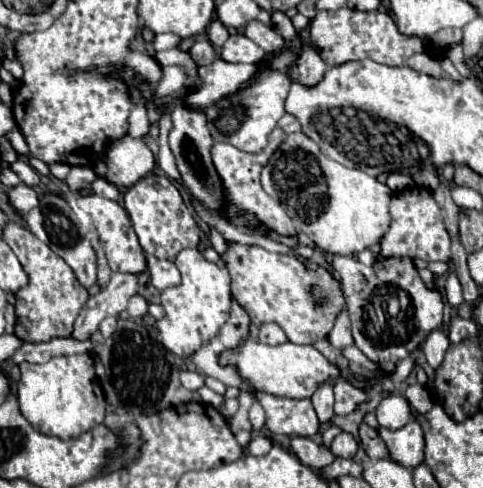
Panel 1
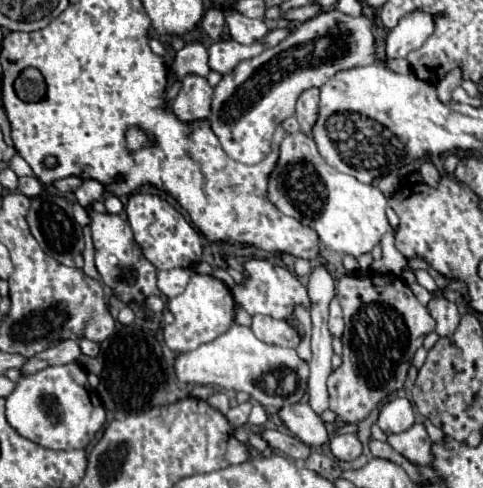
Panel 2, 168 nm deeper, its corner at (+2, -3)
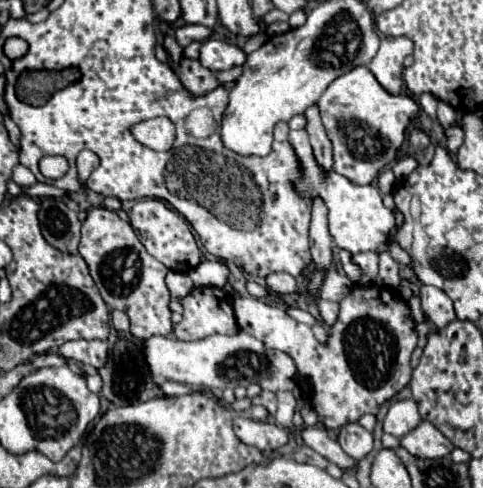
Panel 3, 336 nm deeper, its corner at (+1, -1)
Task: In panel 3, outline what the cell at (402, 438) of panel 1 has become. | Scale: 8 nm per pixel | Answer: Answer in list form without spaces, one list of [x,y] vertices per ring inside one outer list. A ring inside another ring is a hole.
[[[421,421],[419,427],[401,437],[401,447],[405,447],[411,455],[421,459],[447,457],[455,449],[455,445],[427,421]]]

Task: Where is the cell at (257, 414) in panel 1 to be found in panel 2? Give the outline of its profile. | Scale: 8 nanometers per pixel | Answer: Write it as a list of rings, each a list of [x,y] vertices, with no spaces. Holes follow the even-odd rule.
[[[256,403],[256,405],[252,407],[252,413],[250,413],[250,417],[248,417],[248,423],[250,423],[252,427],[262,427],[262,425],[266,425],[266,421],[268,421],[266,409]]]

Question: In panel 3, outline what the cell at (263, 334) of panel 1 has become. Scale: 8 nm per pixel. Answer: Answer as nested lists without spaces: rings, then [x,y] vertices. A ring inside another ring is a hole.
[[[357,285],[345,295],[339,317],[327,333],[327,343],[319,343],[310,327],[291,319],[277,305],[263,303],[255,297],[235,297],[231,305],[245,333],[263,341],[269,349],[287,353],[295,361],[295,377],[299,383],[307,383],[311,407],[319,423],[327,429],[339,429],[359,421],[365,413],[377,413],[411,379],[409,359],[417,347],[415,323],[409,307],[387,287]]]

